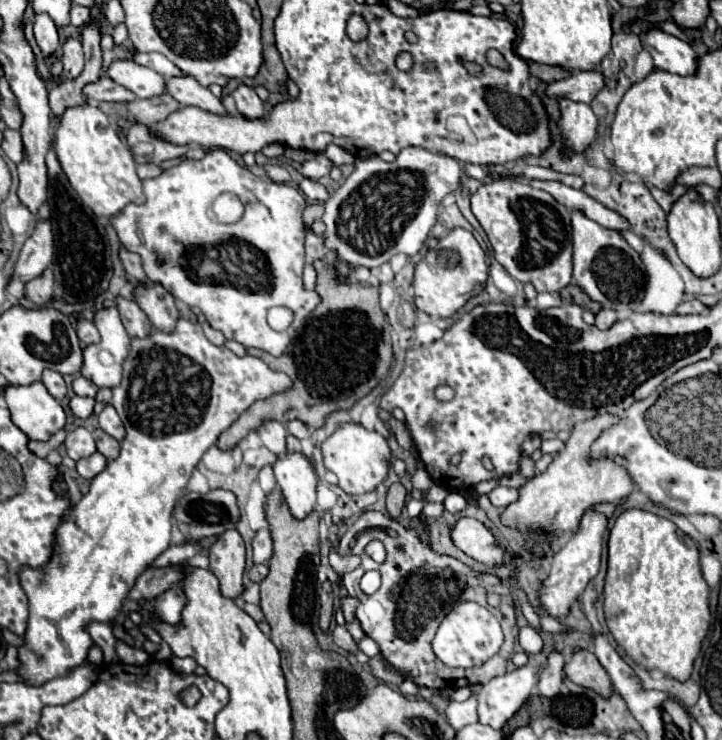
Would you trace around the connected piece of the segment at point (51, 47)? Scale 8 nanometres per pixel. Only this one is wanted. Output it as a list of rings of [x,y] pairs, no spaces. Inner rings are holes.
[[[37,13],[37,17],[35,17],[35,39],[45,57],[53,55],[57,51],[57,47],[61,45],[57,27],[53,25],[53,19],[47,13]]]

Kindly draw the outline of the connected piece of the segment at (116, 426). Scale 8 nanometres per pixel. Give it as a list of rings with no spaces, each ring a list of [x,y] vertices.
[[[105,405],[105,409],[101,411],[99,415],[99,427],[109,433],[111,437],[115,437],[117,441],[121,441],[125,437],[125,429],[123,429],[123,423],[117,415],[117,411],[113,409],[113,405]]]

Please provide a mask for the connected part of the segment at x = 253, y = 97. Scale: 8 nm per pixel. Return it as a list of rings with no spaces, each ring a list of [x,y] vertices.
[[[239,85],[235,91],[233,91],[233,97],[235,97],[235,103],[237,103],[237,111],[249,119],[259,119],[265,115],[265,107],[263,107],[263,101],[259,99],[259,95],[255,93],[253,87],[249,85]]]

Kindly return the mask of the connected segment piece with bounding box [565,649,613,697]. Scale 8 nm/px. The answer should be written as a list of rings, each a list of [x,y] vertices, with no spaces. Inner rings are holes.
[[[577,649],[571,655],[571,661],[565,665],[565,675],[573,683],[589,687],[603,697],[611,695],[613,691],[609,675],[605,673],[605,669],[601,669],[601,663],[597,661],[595,653],[591,653],[589,649]]]

